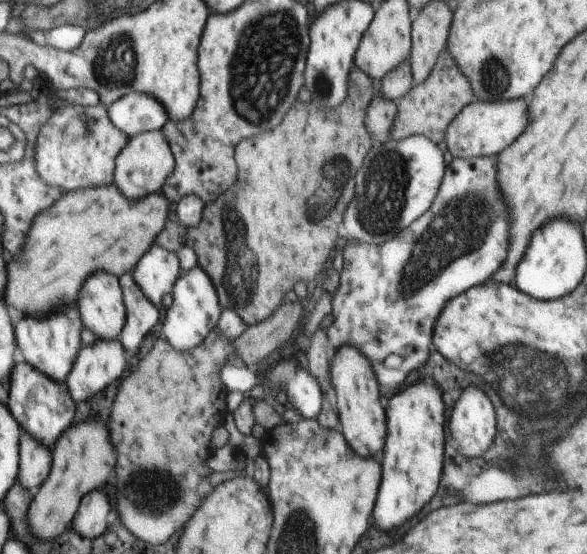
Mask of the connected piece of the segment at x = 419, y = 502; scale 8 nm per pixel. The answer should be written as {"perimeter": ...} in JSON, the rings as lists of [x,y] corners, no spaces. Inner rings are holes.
{"perimeter":[[[417,379],[387,403],[386,431],[381,457],[382,479],[379,483],[379,499],[375,499],[375,523],[373,527],[387,533],[413,515],[435,495],[441,475],[443,455],[443,403],[437,391],[437,381]]]}

